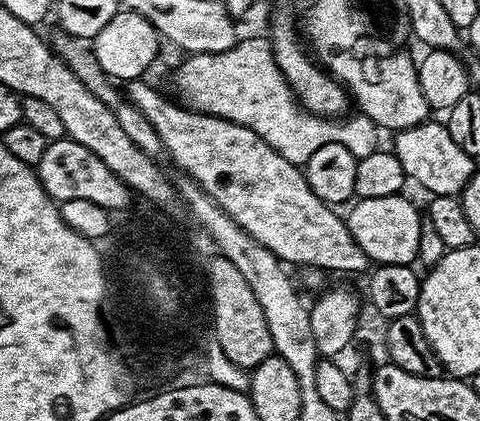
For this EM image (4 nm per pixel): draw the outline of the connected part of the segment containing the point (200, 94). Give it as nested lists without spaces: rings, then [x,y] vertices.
[[[266,37],[247,38],[244,42],[242,39],[236,41],[231,50],[192,54],[184,59],[175,74],[175,82],[184,98],[182,101],[190,109],[247,126],[294,166],[306,167],[309,156],[313,156],[317,148],[325,148],[325,144],[334,142],[349,148],[357,160],[373,156],[373,152],[380,149],[380,128],[362,112],[336,120],[306,110],[291,91],[291,85],[285,80]]]

